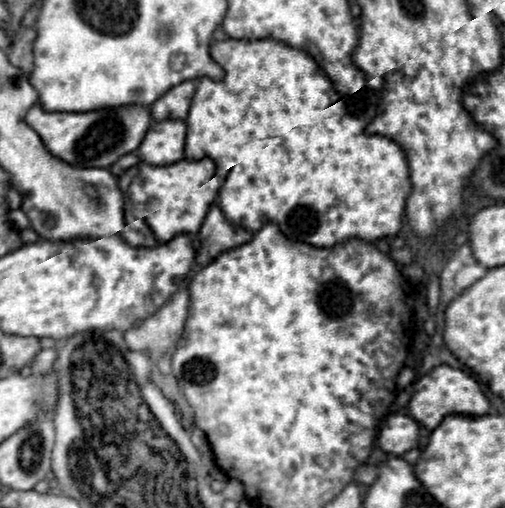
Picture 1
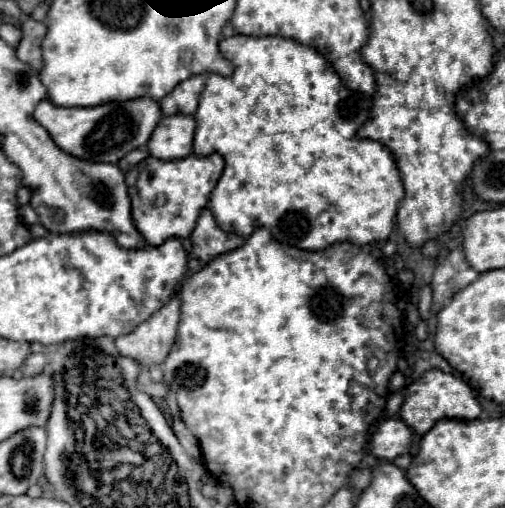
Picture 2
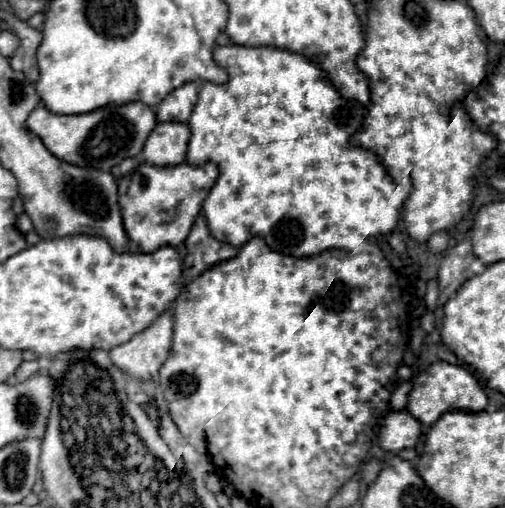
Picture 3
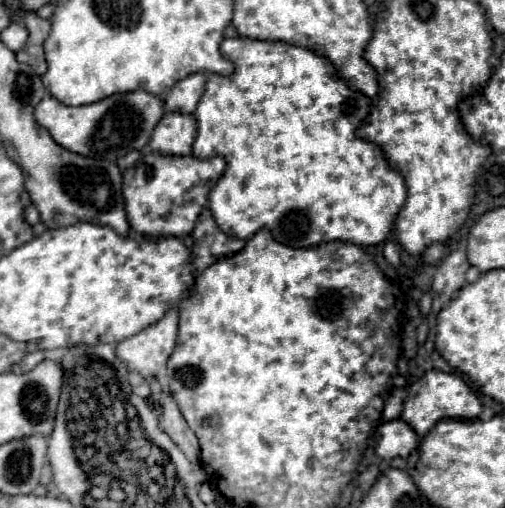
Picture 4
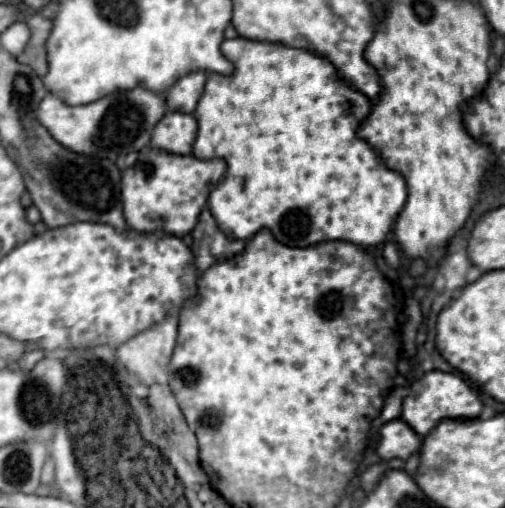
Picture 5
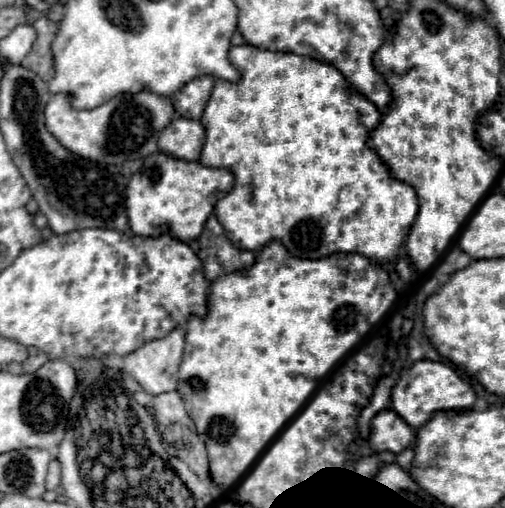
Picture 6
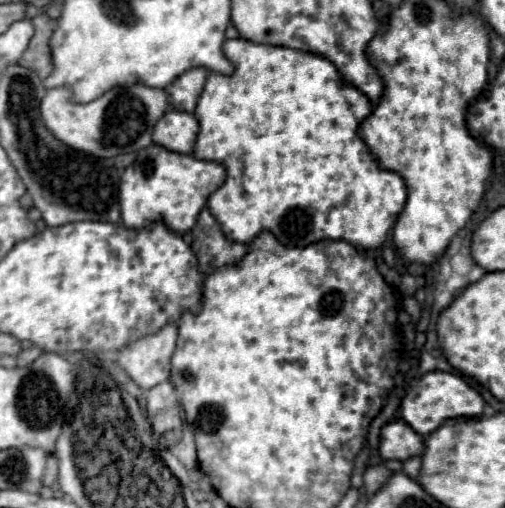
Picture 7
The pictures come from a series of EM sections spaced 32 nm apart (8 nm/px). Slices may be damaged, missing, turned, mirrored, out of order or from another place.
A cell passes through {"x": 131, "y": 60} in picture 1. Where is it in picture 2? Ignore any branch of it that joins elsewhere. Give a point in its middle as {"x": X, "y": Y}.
{"x": 96, "y": 53}

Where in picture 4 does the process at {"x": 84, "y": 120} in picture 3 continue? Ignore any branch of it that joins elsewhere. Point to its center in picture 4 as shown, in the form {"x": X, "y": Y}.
{"x": 119, "y": 124}

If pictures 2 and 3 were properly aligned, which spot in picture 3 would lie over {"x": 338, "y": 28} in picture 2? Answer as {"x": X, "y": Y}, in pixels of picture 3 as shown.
{"x": 332, "y": 36}

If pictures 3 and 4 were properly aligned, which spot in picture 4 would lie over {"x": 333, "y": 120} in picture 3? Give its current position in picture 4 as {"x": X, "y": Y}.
{"x": 339, "y": 112}

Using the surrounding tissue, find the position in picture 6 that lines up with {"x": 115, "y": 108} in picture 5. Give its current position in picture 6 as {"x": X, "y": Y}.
{"x": 121, "y": 114}

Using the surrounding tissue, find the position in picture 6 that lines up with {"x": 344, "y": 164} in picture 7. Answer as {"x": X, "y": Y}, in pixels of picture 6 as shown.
{"x": 355, "y": 175}

